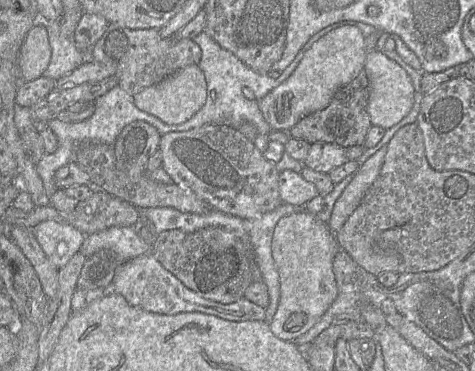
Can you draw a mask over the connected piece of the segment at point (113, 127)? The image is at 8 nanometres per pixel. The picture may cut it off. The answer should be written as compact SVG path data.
M118 85L98 97L94 101L94 113L91 117L78 122L65 122L60 119L52 119L48 122L48 127L53 131L58 139L58 148L51 154L45 154L36 165L36 170L42 179L46 196L48 200L56 192L58 187L55 184L55 172L62 166L66 165L74 159L74 151L76 147L84 141L94 141L103 144L113 145L122 129L129 123L141 120L154 126L158 132L167 133L177 125L170 125L152 114L139 110L134 104L133 96L126 93Z

